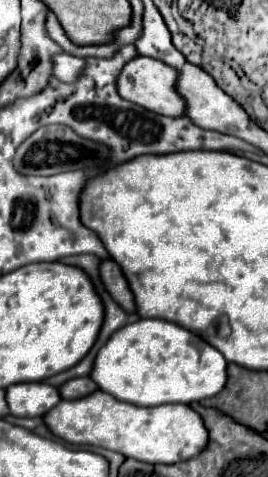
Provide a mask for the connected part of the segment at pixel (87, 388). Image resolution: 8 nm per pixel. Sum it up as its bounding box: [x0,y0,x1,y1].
[59,377,97,399]

